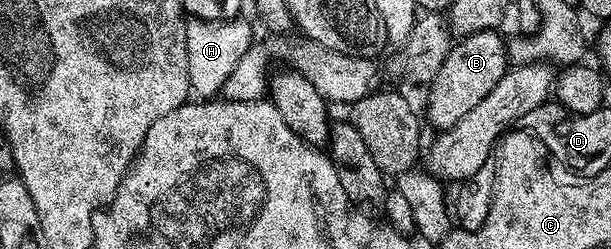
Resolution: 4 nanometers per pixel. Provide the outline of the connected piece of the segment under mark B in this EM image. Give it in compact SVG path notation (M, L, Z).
M498 30L477 32L471 36L461 37L451 47L448 58L444 58L444 66L440 66L436 78L428 85L427 92L430 93L426 96L426 116L434 130L456 126L456 122L464 118L464 114L468 114L472 106L480 106L480 102L492 90L492 86L496 86L496 82L500 82L502 75L508 71L508 44L505 39L502 41L502 34Z

